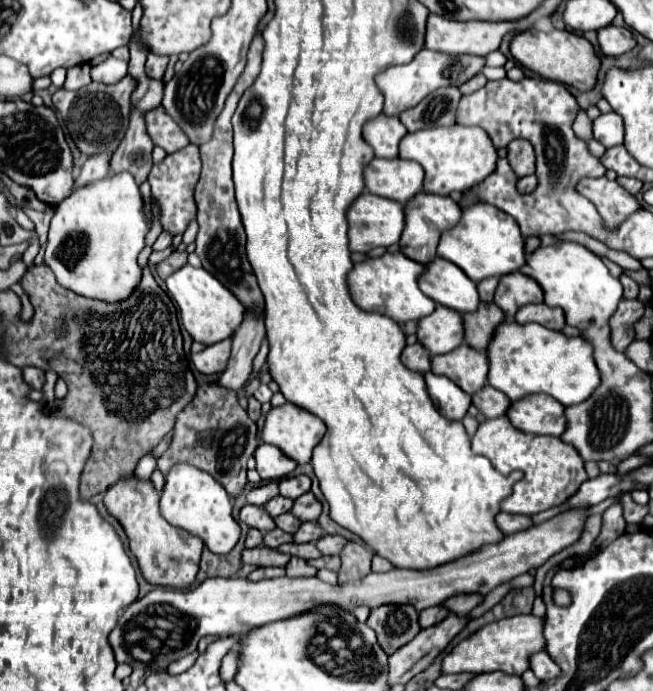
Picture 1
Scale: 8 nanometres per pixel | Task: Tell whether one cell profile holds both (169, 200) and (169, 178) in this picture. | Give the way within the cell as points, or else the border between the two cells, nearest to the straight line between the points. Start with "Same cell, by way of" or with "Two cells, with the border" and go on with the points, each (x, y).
Same cell, by way of (171, 190)

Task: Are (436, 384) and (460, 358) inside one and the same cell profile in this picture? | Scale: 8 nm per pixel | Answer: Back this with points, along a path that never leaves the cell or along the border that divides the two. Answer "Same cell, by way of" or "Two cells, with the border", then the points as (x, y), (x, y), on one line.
Two cells, with the border (431, 372), (448, 377), (453, 383), (456, 383), (456, 386), (460, 387), (460, 390), (472, 396)

